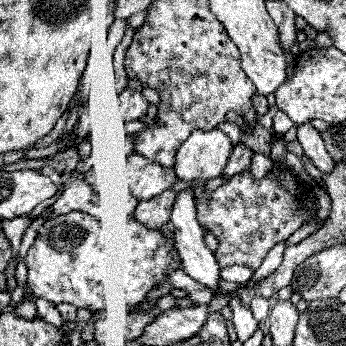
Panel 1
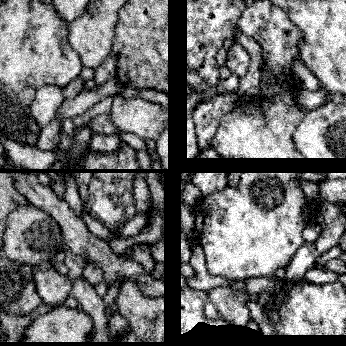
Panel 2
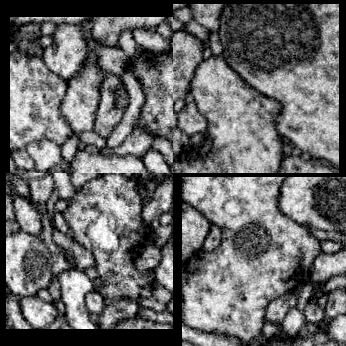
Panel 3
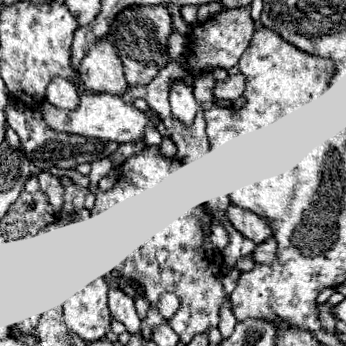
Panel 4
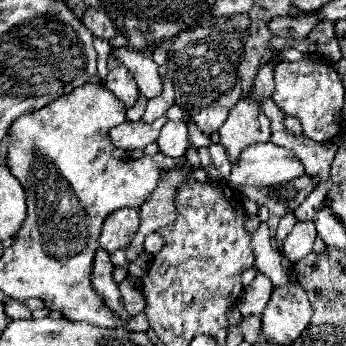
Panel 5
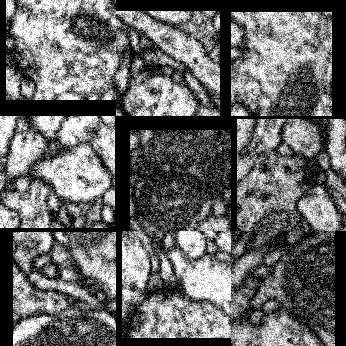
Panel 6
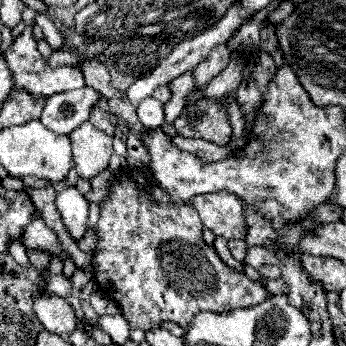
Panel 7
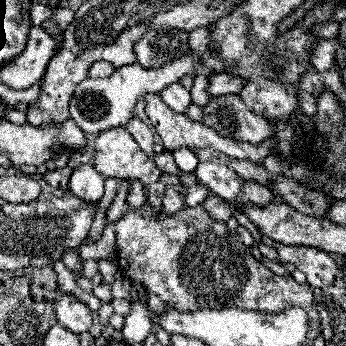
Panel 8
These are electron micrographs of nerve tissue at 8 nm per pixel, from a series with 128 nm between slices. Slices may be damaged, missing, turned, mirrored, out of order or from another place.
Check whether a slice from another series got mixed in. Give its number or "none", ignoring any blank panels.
none

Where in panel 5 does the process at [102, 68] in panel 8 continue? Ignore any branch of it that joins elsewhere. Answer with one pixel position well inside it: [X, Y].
[310, 90]

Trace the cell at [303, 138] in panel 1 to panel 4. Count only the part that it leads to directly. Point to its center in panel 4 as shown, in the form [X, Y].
[62, 94]

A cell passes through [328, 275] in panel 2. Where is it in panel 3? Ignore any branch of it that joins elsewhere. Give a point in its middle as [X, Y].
[294, 323]

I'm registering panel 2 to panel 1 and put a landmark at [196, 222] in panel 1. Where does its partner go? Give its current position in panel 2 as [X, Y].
[148, 182]

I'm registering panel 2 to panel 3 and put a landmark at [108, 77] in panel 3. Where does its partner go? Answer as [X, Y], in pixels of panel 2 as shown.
[117, 18]

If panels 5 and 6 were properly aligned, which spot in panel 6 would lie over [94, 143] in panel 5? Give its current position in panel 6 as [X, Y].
[254, 35]

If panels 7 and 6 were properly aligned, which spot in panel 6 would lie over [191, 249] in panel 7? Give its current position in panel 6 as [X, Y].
[108, 19]

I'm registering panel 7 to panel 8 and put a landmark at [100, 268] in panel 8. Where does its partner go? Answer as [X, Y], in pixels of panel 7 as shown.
[83, 278]

